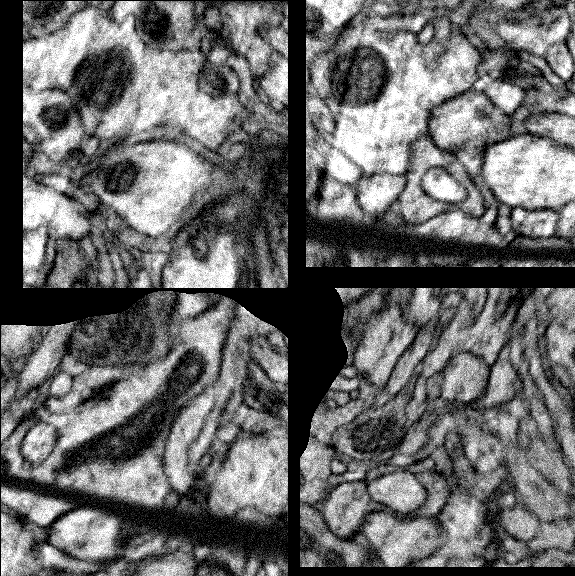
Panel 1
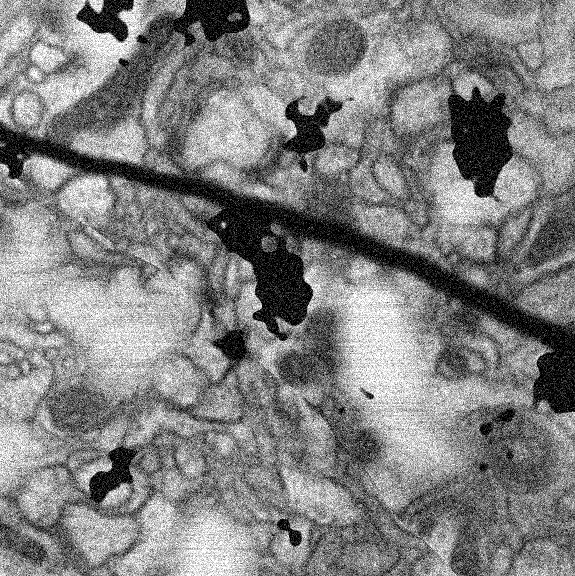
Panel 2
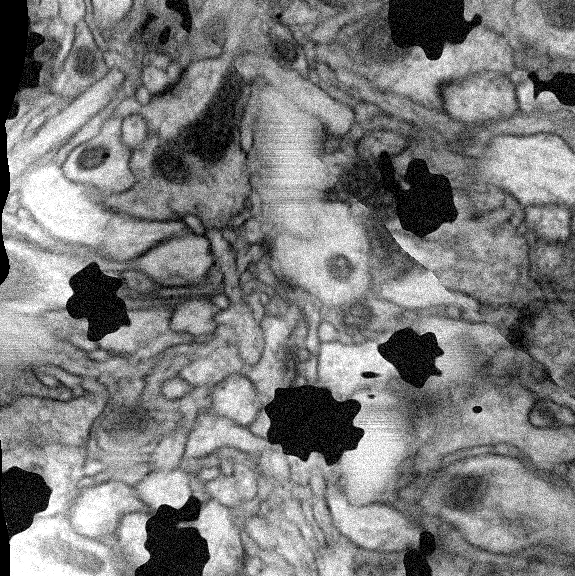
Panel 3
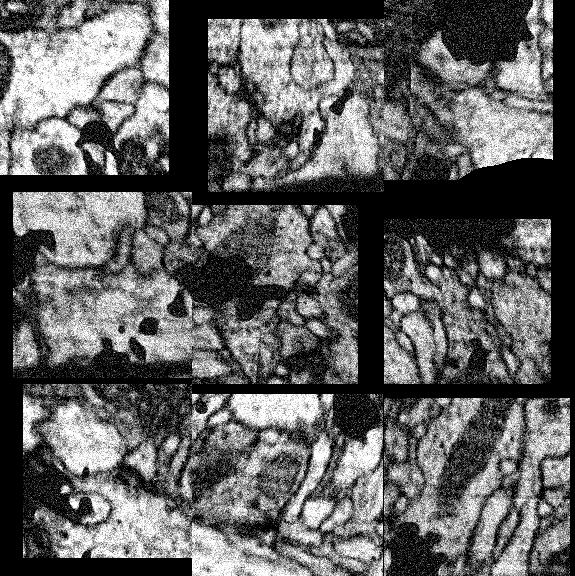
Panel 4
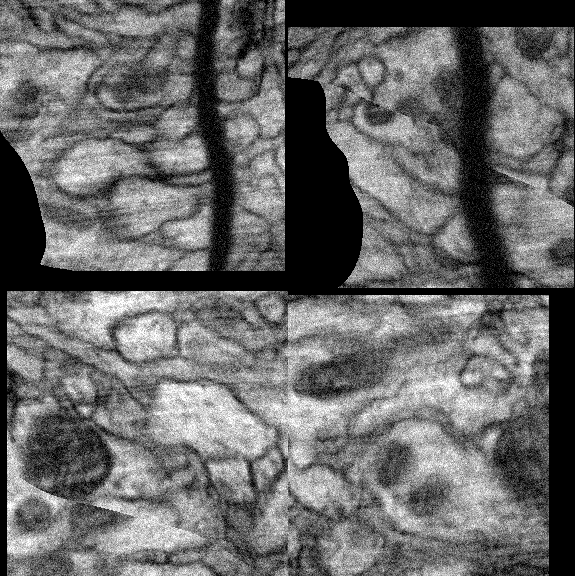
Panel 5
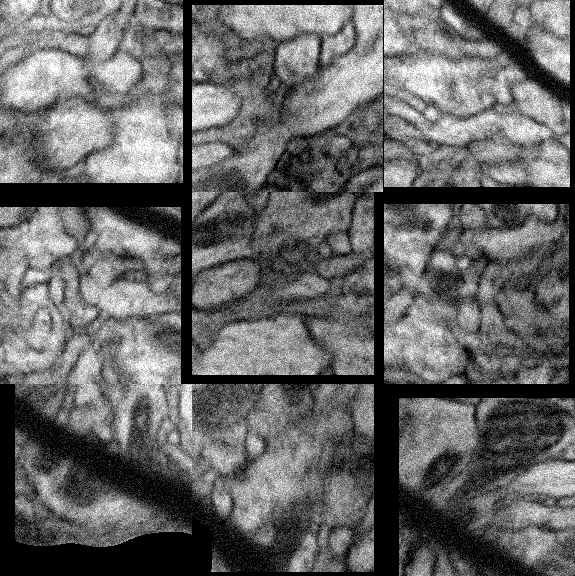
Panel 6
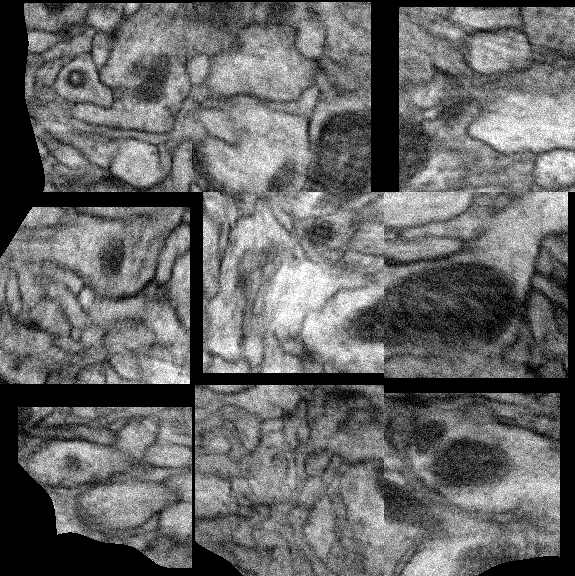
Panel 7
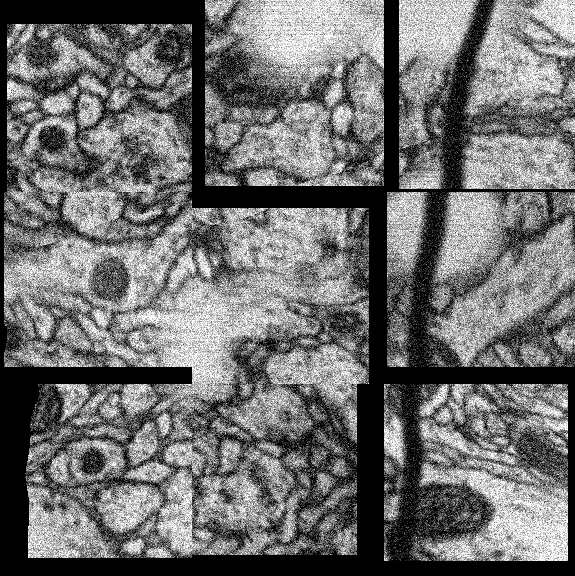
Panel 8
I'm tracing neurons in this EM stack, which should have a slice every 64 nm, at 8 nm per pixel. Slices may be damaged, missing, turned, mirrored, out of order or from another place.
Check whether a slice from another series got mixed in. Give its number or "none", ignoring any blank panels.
4

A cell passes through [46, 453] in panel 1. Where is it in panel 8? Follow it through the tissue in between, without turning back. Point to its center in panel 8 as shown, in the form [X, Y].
[89, 109]

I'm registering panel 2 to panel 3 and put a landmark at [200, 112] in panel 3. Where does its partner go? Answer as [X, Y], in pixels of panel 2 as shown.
[99, 88]

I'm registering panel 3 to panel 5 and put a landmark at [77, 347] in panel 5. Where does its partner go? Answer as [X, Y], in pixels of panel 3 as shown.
[391, 101]

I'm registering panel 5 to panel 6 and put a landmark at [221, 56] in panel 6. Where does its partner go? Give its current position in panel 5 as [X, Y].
[149, 470]

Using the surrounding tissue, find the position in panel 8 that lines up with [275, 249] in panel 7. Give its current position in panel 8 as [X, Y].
[286, 330]

